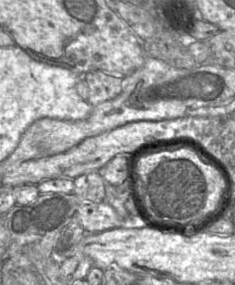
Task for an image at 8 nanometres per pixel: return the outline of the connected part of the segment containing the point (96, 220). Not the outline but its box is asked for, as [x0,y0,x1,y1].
[74,201,124,233]

